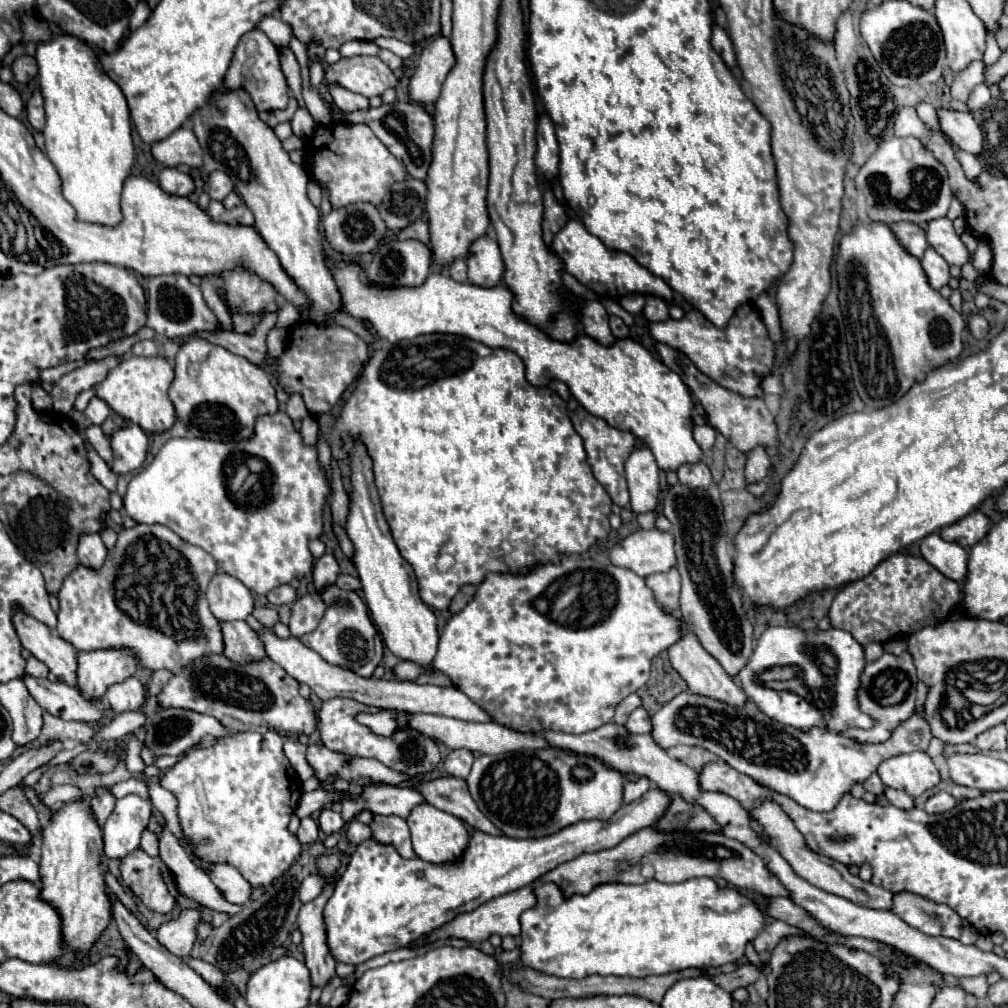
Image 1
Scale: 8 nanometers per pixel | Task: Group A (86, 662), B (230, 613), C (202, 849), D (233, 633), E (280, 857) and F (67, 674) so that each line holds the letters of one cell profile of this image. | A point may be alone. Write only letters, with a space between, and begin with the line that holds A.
A
B
C E
D
F

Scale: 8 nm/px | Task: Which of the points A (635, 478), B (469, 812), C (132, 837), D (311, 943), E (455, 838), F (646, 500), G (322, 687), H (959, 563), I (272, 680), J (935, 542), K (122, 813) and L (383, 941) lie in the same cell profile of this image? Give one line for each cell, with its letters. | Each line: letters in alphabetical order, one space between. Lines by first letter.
A F
B
C K
D
E
G
H J
I
L

